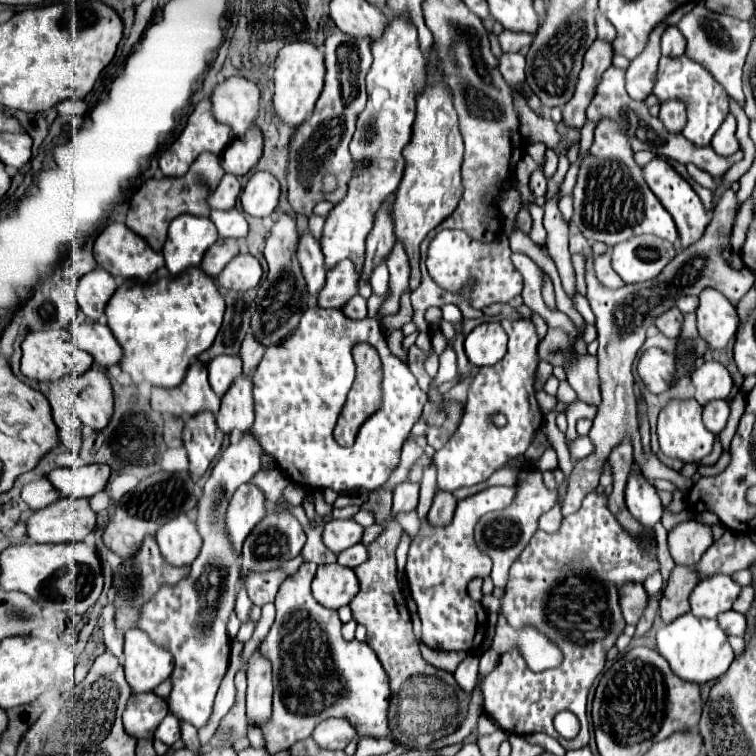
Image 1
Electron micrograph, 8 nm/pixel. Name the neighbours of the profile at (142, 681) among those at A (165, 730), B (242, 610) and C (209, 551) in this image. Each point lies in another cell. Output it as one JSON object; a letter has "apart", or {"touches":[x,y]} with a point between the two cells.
{"A":"apart","B":"apart","C":{"touches":[160,647]}}

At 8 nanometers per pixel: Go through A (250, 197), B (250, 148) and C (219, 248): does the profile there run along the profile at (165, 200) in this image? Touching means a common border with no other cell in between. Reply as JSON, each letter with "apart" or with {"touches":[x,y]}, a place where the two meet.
{"A":"apart","B":{"touches":[220,165]},"C":"apart"}

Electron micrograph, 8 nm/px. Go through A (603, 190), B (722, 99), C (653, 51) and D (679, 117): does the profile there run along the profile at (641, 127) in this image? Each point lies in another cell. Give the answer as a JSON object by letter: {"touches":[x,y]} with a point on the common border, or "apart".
{"A":{"touches":[620,131]},"B":{"touches":[692,142]},"C":{"touches":[627,91]},"D":{"touches":[666,128]}}

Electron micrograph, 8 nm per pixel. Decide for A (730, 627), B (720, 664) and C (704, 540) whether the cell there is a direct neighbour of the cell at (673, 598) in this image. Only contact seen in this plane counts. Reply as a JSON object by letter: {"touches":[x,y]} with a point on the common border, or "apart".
{"A":"apart","B":{"touches":[677,617]},"C":{"touches":[685,565]}}

